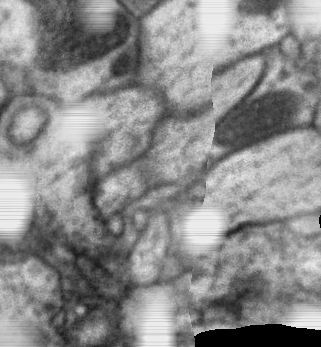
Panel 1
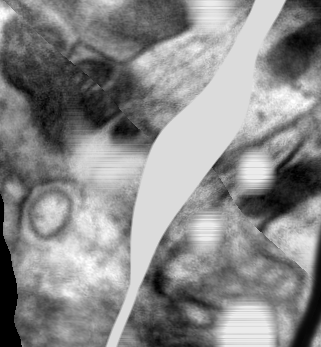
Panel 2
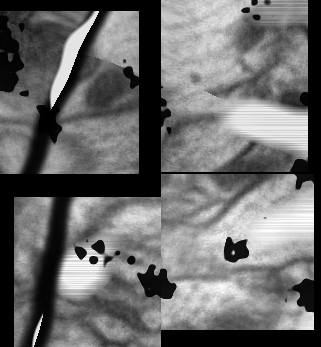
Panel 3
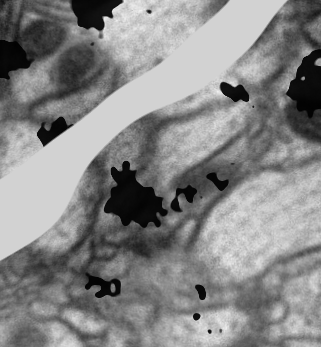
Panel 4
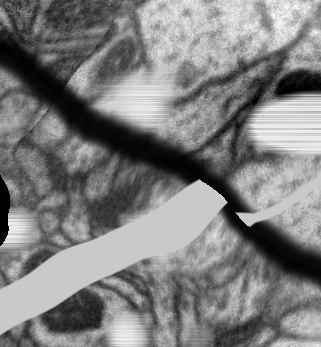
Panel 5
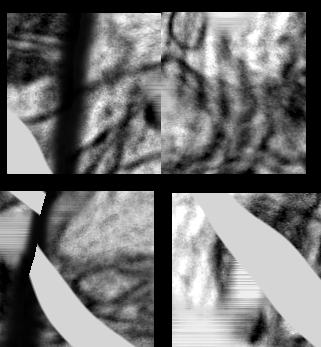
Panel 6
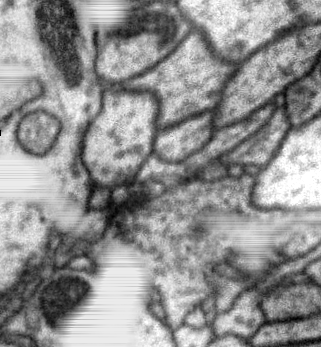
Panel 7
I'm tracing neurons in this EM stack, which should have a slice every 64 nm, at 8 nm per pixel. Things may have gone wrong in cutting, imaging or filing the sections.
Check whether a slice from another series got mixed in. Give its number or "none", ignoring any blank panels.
none

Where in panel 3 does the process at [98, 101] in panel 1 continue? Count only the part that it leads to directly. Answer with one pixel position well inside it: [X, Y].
[120, 144]

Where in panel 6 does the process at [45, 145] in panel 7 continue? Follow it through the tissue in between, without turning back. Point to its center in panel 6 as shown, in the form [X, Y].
[187, 25]

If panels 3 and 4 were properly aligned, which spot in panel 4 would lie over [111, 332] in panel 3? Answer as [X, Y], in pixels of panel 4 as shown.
[85, 326]

